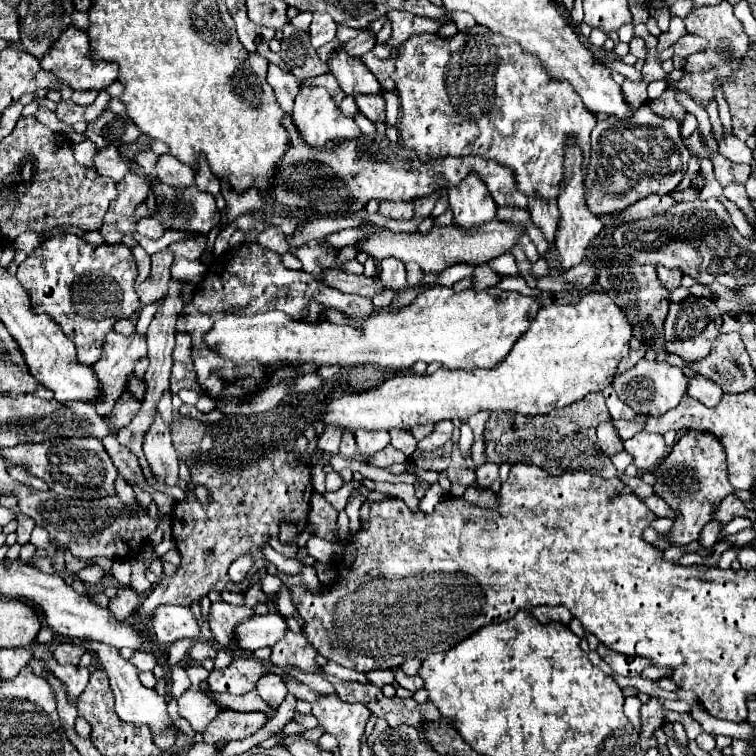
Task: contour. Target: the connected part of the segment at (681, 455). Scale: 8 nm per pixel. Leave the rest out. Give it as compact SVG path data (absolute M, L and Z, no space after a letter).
M689 430L669 452L667 458L663 458L655 474L655 496L663 498L669 508L675 512L673 528L663 536L673 546L685 546L699 538L701 528L711 520L711 512L721 504L721 500L733 492L729 480L727 480L727 464L723 456L723 446L711 432L701 430Z

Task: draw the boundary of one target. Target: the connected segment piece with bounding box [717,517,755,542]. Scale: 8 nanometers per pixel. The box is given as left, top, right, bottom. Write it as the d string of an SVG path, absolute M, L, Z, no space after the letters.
M737 517L734 518L729 524L727 524L721 534L718 537L717 542L720 542L725 536L734 535L745 528L752 527L754 525L754 521L751 521L748 518Z

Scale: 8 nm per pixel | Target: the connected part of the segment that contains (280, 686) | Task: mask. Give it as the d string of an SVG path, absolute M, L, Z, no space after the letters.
M265 674L259 682L257 682L257 692L259 696L271 706L277 708L285 696L287 696L287 688L285 688L285 678L279 674Z

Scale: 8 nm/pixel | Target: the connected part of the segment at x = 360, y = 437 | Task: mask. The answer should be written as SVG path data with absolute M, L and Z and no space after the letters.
M355 430L355 440L357 440L357 448L359 454L363 458L383 450L389 444L389 434L383 430Z

